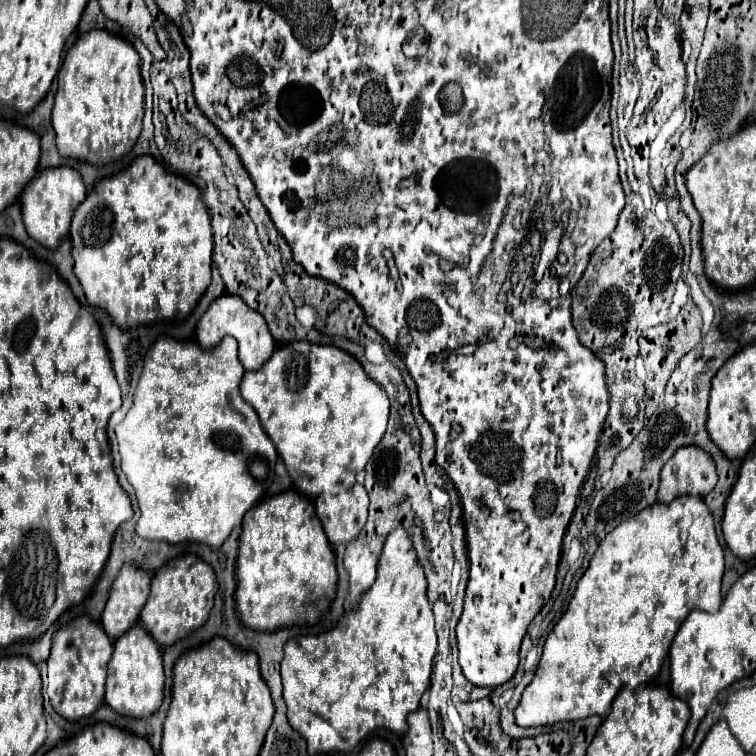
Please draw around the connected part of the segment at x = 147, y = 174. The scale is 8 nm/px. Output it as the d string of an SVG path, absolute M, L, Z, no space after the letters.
M142 155L136 157L134 163L120 171L118 175L106 177L104 181L100 181L100 185L96 185L96 189L92 189L88 193L88 197L84 199L84 205L80 205L80 209L76 209L74 217L72 217L72 229L70 229L70 239L72 239L72 257L74 257L74 273L86 293L86 299L90 305L104 309L112 323L118 325L120 329L132 329L136 325L144 325L156 319L172 319L172 317L188 317L188 313L196 307L196 303L200 301L200 297L204 295L206 287L210 285L210 269L212 269L212 225L208 221L208 209L204 209L204 203L200 201L200 189L196 185L192 185L190 181L186 181L184 177L172 173L170 169L166 169L162 163L158 163L154 157L150 155Z

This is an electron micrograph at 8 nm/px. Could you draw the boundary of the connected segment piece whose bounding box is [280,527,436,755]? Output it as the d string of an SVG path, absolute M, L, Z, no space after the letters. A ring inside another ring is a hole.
M396 527L384 545L374 585L364 593L358 609L344 613L340 623L316 637L290 639L284 647L282 683L284 701L288 705L288 723L308 743L308 753L350 753L370 731L386 727L406 733L408 713L420 707L420 699L428 689L432 661L436 653L434 613L426 599L424 571L416 559L412 541L404 527Z

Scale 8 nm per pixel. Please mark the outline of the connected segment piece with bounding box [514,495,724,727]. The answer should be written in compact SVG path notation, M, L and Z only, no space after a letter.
M682 495L666 505L650 505L638 515L622 521L600 541L588 569L578 581L566 613L548 635L536 675L514 709L516 723L520 727L538 727L558 721L576 721L590 715L606 717L618 689L626 685L635 687L635 683L648 685L646 681L650 679L649 683L653 683L654 675L658 675L668 655L672 637L688 613L694 607L716 613L720 607L722 573L724 553L714 531L712 513L702 497Z

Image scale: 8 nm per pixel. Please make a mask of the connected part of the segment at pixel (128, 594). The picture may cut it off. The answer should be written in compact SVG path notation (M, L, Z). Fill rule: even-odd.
M124 565L118 573L102 613L102 627L108 637L124 635L136 621L150 595L150 575L134 565Z

